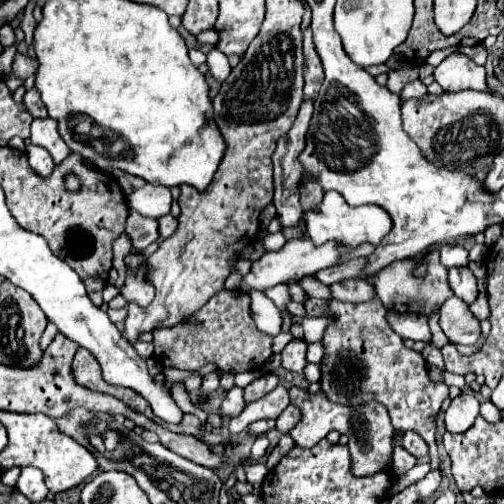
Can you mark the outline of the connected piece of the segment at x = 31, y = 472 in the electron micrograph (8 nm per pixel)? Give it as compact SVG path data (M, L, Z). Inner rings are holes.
M34 467L22 469L16 487L18 487L32 503L42 501L42 499L48 495L48 487L44 485L42 471L38 471L38 469L34 469Z

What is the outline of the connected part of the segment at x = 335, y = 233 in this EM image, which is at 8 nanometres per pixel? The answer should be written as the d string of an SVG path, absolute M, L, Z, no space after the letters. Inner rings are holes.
M328 191L324 193L324 199L322 203L312 209L312 211L306 211L306 233L308 237L316 243L316 245L322 245L326 241L334 241L338 243L340 247L344 247L346 251L352 251L356 247L360 247L362 243L372 243L372 245L378 245L382 243L382 239L390 233L392 229L392 219L390 215L378 207L378 205L362 205L362 207L350 207L340 193L336 191Z

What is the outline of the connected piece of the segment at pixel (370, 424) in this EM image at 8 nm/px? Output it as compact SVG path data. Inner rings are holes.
M290 387L290 403L296 405L302 411L302 419L296 423L288 435L294 439L298 447L314 447L322 437L326 437L328 431L336 429L344 435L348 435L348 447L352 455L352 471L354 475L372 475L374 471L384 471L392 463L392 433L394 427L390 423L388 411L378 401L368 401L360 407L340 405L332 403L322 391L310 393L302 387Z

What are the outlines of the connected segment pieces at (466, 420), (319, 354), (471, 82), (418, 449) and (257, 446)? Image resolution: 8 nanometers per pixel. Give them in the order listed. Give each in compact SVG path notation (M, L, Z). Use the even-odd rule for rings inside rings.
M462 393L456 399L452 399L450 407L446 409L446 431L450 433L462 433L472 427L474 419L478 417L478 399L470 393Z
M320 341L310 343L310 345L308 345L308 353L306 353L308 363L320 363L322 357L324 357L324 345L322 345Z
M460 51L450 53L434 71L434 79L444 91L464 91L464 89L488 89L486 71L476 65L470 57Z
M406 431L404 435L402 435L402 445L404 445L404 449L408 451L408 453L412 453L414 457L426 457L428 455L428 445L426 445L426 441L416 433L416 431Z
M259 436L253 444L250 459L257 460L264 456L269 444L269 440L265 436Z

